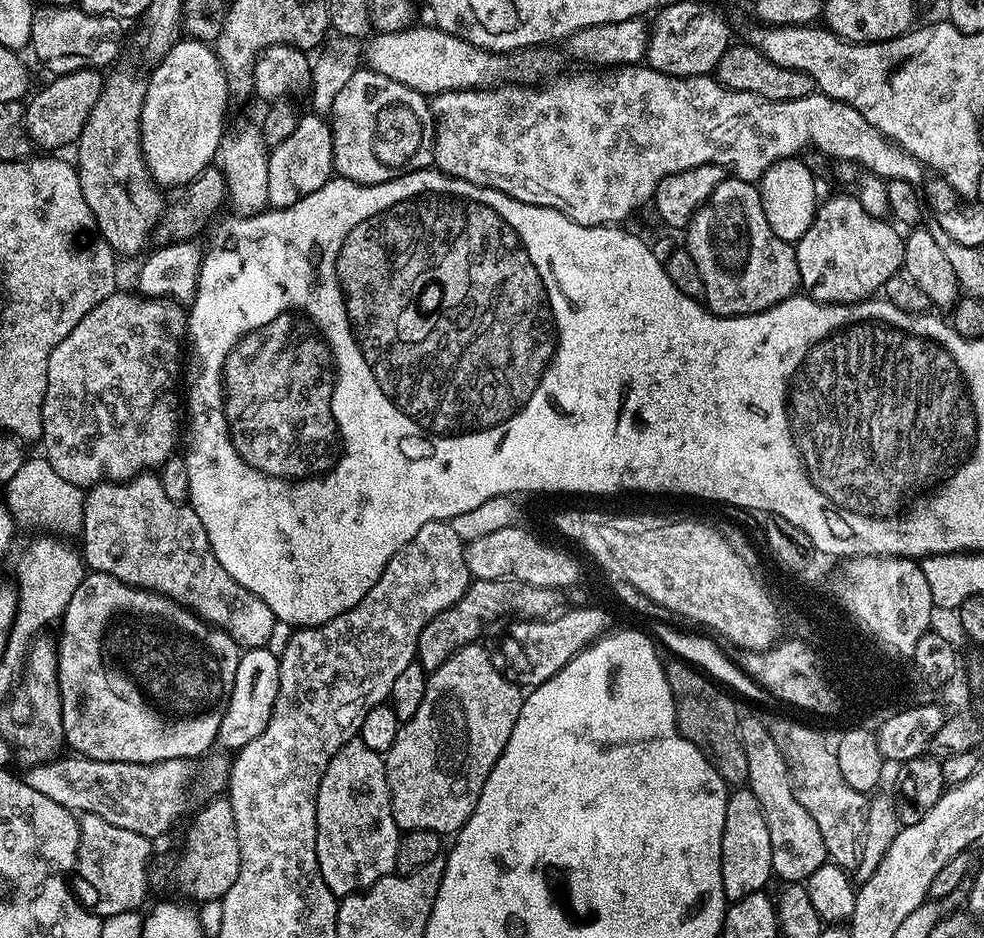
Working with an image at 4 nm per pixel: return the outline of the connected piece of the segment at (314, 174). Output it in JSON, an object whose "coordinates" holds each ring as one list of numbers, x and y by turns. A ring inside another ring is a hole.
{"coordinates":[[301,115,294,126,294,134,286,138,278,147,268,154,268,202,273,208,294,206,294,202,302,202,306,194,314,194,314,190,322,190,328,180,333,179,334,142,332,141,332,125,323,115]]}

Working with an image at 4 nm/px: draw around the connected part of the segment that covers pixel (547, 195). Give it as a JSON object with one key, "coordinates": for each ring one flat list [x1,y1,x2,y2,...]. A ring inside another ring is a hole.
{"coordinates":[[620,66,609,71,606,76,572,76,569,80,556,80,545,88,528,88,524,82,509,82,494,88,467,88,466,90,454,90,453,92,439,92,431,97,432,116,436,119,436,154,434,164,439,171,445,172,459,180,465,180,476,184,480,188,493,188,495,192,506,194,523,204,533,204,539,208,553,208,564,216,569,216,574,224,581,224,587,228,599,228,601,226,620,226,625,222,631,212,636,212,644,203,651,201,656,195,658,182,670,174,678,174,682,170,690,170,694,166,703,164,717,164,727,170,737,180,749,182,759,181,768,168,775,163,788,157,799,157,808,149,815,149,823,156,836,159,836,162,851,162,853,165,861,164,864,170,885,181,905,180,913,186,919,185,919,180,926,175,926,169,919,160,916,160,909,152,887,140,854,106,846,102,838,102,834,98,823,94,813,94,797,100,767,100,761,96,755,96,749,92,739,92,725,88,719,80,711,75,703,76,667,76,647,66]]}

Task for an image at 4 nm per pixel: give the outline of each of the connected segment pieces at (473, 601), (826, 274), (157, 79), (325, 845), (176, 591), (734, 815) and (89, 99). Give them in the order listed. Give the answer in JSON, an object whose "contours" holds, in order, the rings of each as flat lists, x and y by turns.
{"contours":[[[473,579,468,585,466,594,454,602,442,614,438,614,418,634,418,646,416,647,416,660,424,671,431,674,446,662,446,658,452,652,466,647,467,644,475,644,481,639,487,624,500,620,503,616,516,616,520,620,547,620,559,613,565,607,565,593,558,588,543,588,542,586,530,586,517,580,477,580]],[[855,195,832,196,825,204,823,201,817,207,806,234,802,234,794,244,801,285,805,289,812,288,808,289,812,299,819,300,821,304,857,304,860,300,875,297,884,283,901,271,904,263,901,233,896,233,891,226,887,219,871,217]],[[181,38,176,45,155,65,156,68,147,77,148,89,142,106,142,122,140,137,144,161,148,173,161,186,180,184,186,186,194,177,209,167,216,160,216,152,220,148,220,140,224,137,224,111,228,108,230,93,228,91,228,75,222,70,220,60,215,51,205,41]],[[358,738,346,742,342,750,338,750,334,758,330,758,330,766,326,766,326,774,322,774,316,799,316,853,326,886,330,886,330,890,337,898,343,898,374,886,374,882,378,882,383,876,393,875,396,872,398,842,401,835,402,830,396,824,392,813,385,757,370,750,370,746,366,746]],[[147,471,132,480,96,484,87,489,84,498,83,534,82,559,91,571,105,572,135,588,145,588,148,592,168,597,175,604,196,613,205,624,230,634,230,638,234,638,241,649,264,648,270,640,277,621,270,606,266,606,262,598,250,594,250,590,234,582,234,578,230,578,230,574,222,570,222,562,218,562,213,554,206,538,206,530,202,522,198,522,198,514,187,503,179,504,166,498,166,490,162,490,159,475]],[[740,786,729,795,726,802,726,822,722,830,722,886,725,901,741,900,755,892,763,892,769,886,768,879,773,879,772,851,770,850,770,830,766,826,766,818,762,814,762,806,758,798,754,798,752,789]],[[83,68,80,71,61,73,53,77,53,81,42,90,36,90,27,101,26,114,22,116,29,139,42,150,60,150,56,148,69,147,77,142,94,102,101,97,105,79,101,69]]]}

